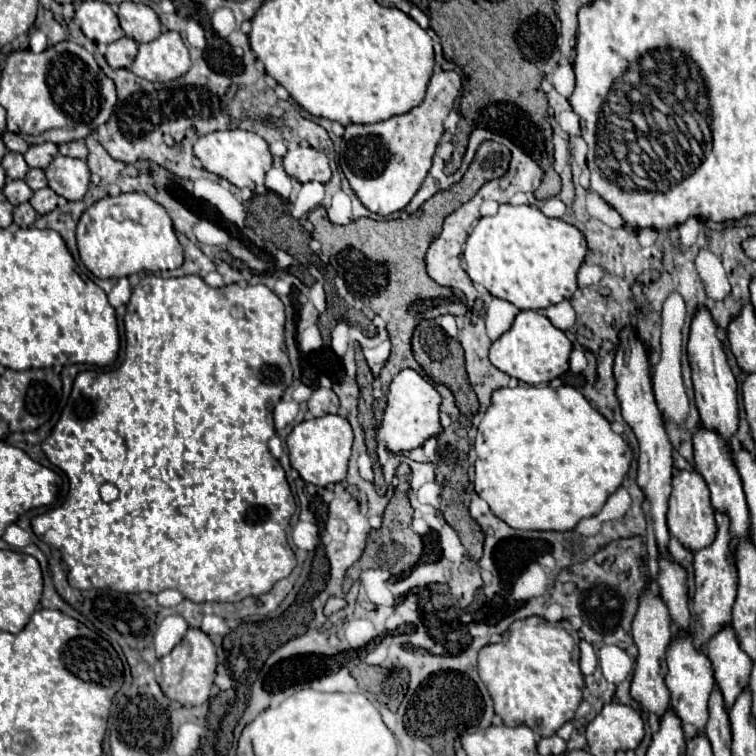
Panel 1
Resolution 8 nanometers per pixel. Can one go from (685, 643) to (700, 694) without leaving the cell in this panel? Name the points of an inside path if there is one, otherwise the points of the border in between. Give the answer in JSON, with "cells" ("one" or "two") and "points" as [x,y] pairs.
{"cells":"one","points":[[678,653],[680,673],[700,689]]}

